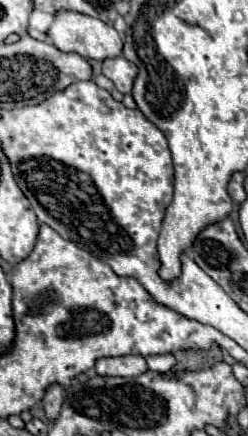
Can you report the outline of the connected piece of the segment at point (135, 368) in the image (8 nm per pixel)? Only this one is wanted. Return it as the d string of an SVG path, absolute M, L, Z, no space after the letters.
M122 355L122 357L104 357L94 365L96 373L102 377L120 375L120 377L136 377L148 371L146 359L142 355Z

